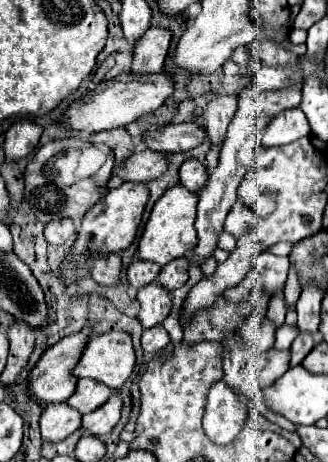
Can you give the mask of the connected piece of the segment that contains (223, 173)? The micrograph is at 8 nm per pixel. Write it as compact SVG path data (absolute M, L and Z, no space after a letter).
M249 87L239 95L239 109L233 117L233 123L229 125L225 145L221 147L219 165L207 181L207 189L199 193L197 221L195 221L199 243L193 249L193 255L189 259L191 263L203 265L217 249L219 233L223 231L225 217L231 211L233 203L237 201L237 187L239 187L245 171L249 171L249 167L253 165L255 151L261 145L261 135L263 135L265 127L269 125L269 121L287 109L297 109L299 105L301 105L301 89L297 89L297 87L291 87L289 91L261 91L259 87Z

